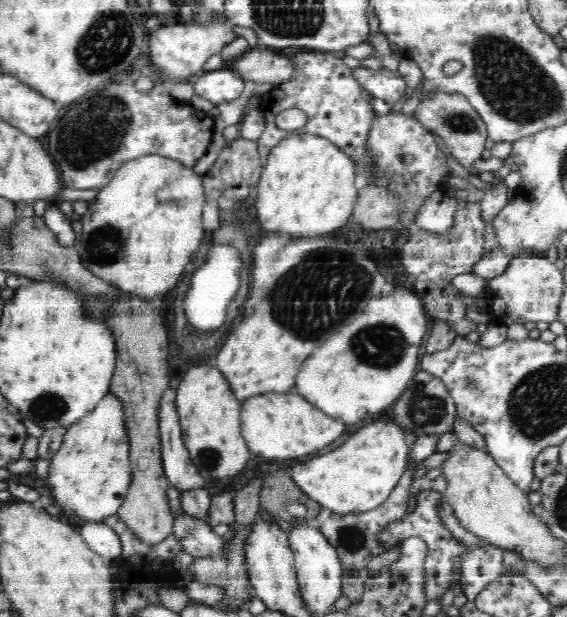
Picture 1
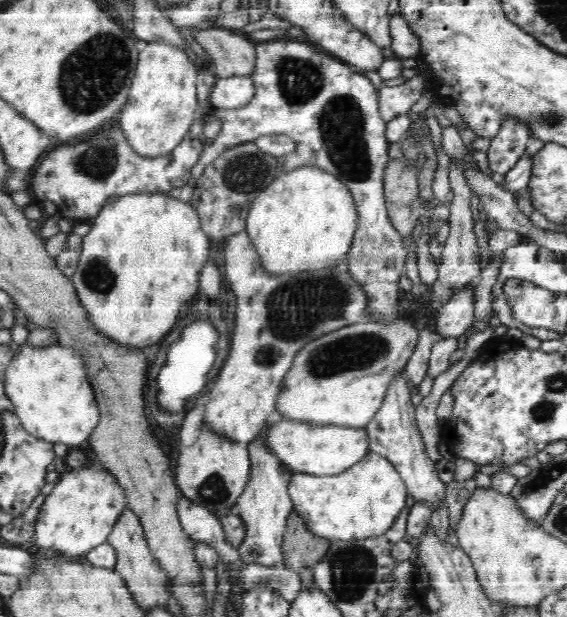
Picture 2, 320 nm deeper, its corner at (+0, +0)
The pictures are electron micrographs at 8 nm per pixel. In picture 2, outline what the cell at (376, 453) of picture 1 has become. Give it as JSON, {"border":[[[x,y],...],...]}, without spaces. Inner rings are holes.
{"border":[[[369,449],[344,472],[312,474],[291,471],[287,486],[293,508],[304,517],[312,532],[328,538],[364,538],[384,532],[400,509],[409,502],[403,477],[391,460]]]}

